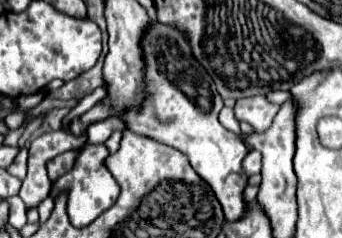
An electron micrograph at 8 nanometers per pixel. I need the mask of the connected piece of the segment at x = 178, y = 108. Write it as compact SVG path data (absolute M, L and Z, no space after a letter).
M158 19L150 21L148 33L144 33L140 47L144 49L144 81L148 81L148 101L144 101L140 109L120 113L120 119L130 131L152 137L186 153L194 171L216 193L226 221L240 219L246 207L242 201L242 191L248 179L240 163L248 149L240 135L220 125L218 113L224 103L212 77L208 77L206 69L196 61L196 57L192 57L192 49L184 33L176 27L160 23Z

